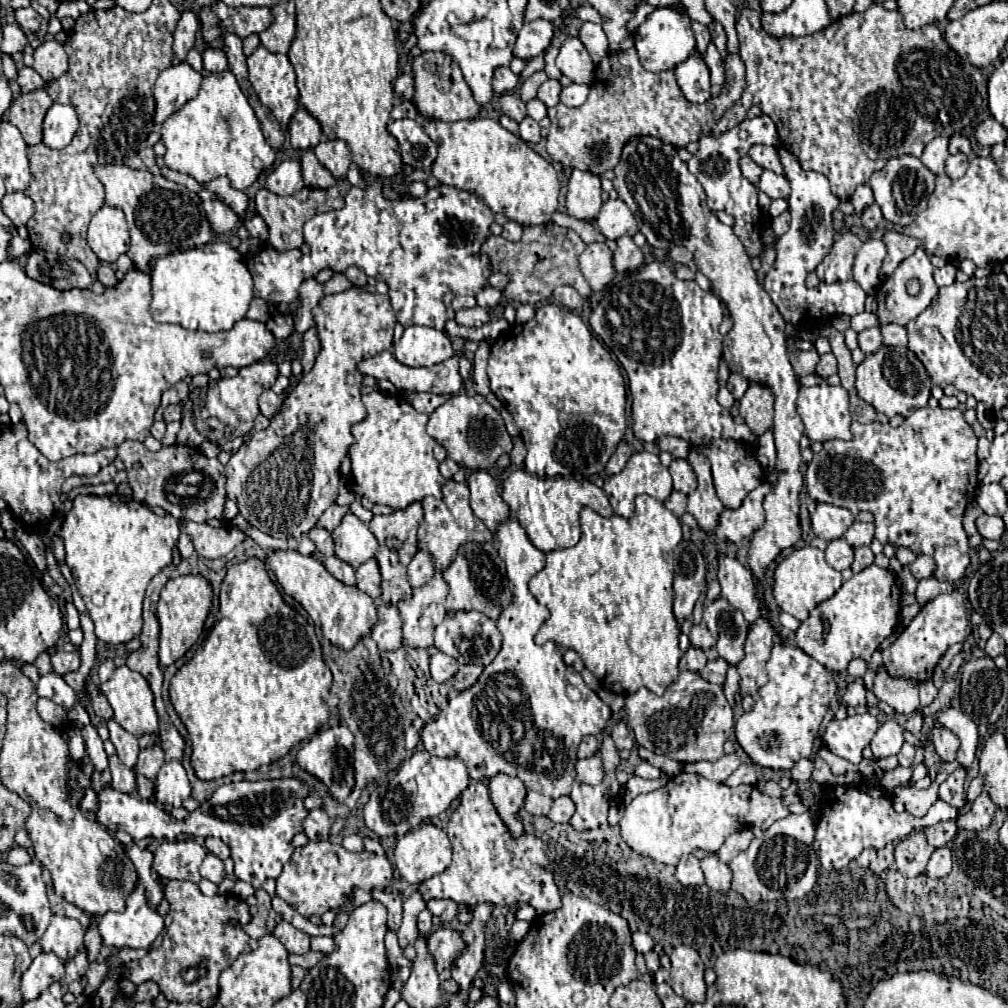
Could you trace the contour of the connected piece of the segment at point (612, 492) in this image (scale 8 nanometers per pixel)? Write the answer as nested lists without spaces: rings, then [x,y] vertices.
[[[641,451],[641,453],[633,453],[631,459],[627,461],[625,469],[617,475],[611,475],[605,485],[603,485],[603,491],[605,495],[609,497],[611,501],[611,507],[617,515],[629,519],[633,515],[633,499],[641,493],[647,493],[659,501],[665,501],[671,491],[673,491],[673,483],[671,483],[671,475],[669,475],[669,469],[661,465],[659,457],[653,455],[653,453],[647,453],[647,451]]]

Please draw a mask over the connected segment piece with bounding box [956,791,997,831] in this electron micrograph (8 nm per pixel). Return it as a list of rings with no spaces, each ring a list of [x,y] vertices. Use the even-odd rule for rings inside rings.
[[[983,791],[971,805],[969,813],[965,817],[959,817],[957,819],[957,827],[959,829],[967,829],[967,831],[985,831],[991,821],[993,821],[993,815],[995,815],[997,807],[993,805],[991,797]]]

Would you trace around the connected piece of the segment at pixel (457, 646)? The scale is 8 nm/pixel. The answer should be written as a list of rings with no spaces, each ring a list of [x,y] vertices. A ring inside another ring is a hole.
[[[469,611],[469,613],[457,613],[455,617],[445,617],[445,621],[435,629],[435,647],[451,657],[455,657],[461,665],[467,663],[481,663],[487,665],[493,661],[493,657],[499,653],[501,649],[501,633],[495,625],[495,621],[491,621],[489,617],[485,617],[483,613],[477,611]]]

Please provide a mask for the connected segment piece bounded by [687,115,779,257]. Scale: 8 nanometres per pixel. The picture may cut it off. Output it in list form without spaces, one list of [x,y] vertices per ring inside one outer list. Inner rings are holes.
[[[759,115],[753,119],[741,121],[737,127],[729,129],[721,135],[705,135],[699,139],[699,151],[691,157],[689,171],[701,181],[705,193],[707,193],[707,207],[711,211],[725,211],[735,217],[733,231],[745,245],[749,257],[757,257],[763,251],[763,243],[759,239],[759,219],[761,209],[757,205],[757,189],[753,183],[749,183],[739,169],[739,159],[747,155],[747,151],[755,145],[779,145],[779,135],[775,129],[775,123],[767,115]]]

